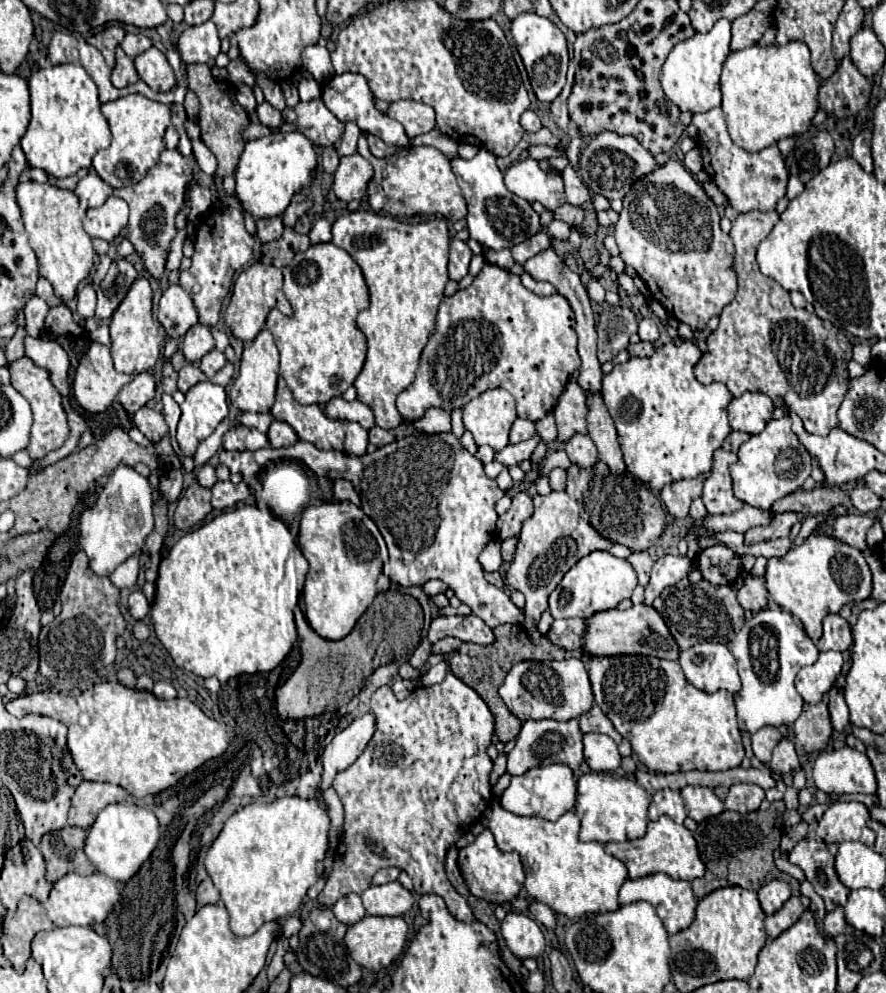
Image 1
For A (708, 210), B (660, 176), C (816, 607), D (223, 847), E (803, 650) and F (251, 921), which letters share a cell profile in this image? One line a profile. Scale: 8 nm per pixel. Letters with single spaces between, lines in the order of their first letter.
A B
C
D F
E

